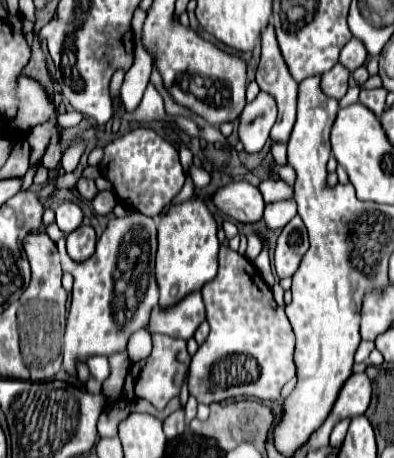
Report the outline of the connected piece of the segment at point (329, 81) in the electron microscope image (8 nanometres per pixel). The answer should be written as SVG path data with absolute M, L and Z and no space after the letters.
M335 64L329 72L323 74L321 90L327 96L333 96L339 100L347 92L347 80L349 80L349 70L345 70L345 66L341 66L341 64Z

